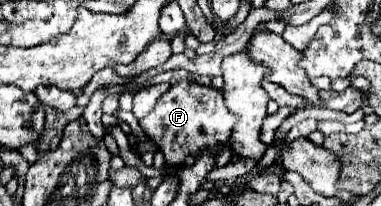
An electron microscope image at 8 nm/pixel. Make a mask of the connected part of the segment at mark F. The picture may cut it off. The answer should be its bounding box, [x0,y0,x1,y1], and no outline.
[139,80,237,166]

